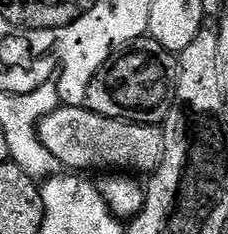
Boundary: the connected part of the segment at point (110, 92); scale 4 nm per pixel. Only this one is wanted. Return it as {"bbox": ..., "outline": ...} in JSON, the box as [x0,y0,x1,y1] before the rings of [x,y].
{"bbox":[86,37,179,124],"outline":[[[149,37],[136,39],[119,48],[89,81],[86,106],[93,113],[134,123],[162,124],[176,106],[175,81],[179,73],[178,58]]]}

